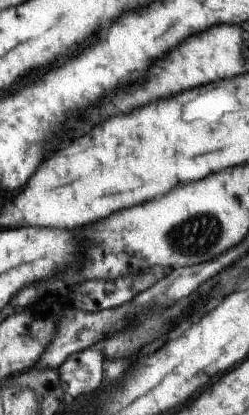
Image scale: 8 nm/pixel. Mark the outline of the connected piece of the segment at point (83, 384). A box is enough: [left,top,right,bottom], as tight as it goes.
[57,342,103,397]

